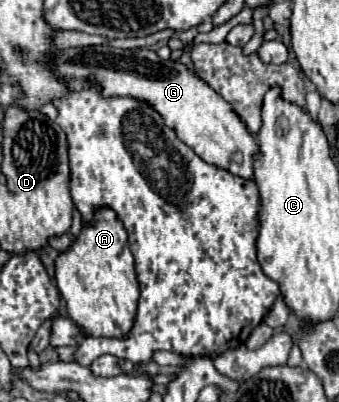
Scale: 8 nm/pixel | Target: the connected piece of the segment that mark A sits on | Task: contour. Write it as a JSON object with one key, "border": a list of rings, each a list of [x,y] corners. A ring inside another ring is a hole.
{"border":[[[110,207],[94,211],[90,223],[82,225],[68,251],[56,257],[56,285],[68,303],[70,317],[92,337],[124,337],[136,315],[140,297],[128,233]]]}

